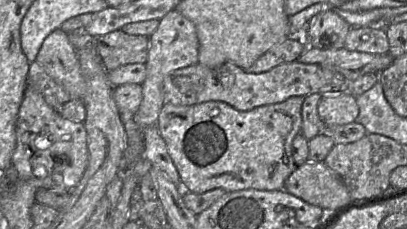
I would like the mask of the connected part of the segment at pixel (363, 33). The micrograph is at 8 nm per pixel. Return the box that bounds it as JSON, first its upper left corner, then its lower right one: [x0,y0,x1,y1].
[344,27,390,54]

